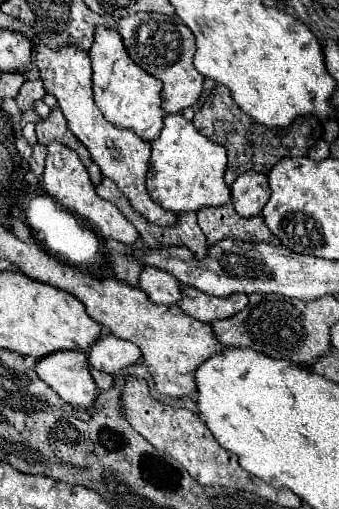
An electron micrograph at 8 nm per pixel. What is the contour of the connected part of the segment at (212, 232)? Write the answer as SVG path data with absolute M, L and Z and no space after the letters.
M227 202L223 206L207 206L197 212L199 228L203 230L209 244L215 244L223 238L235 238L243 242L269 242L279 244L279 238L271 234L261 216L241 218L233 204Z

